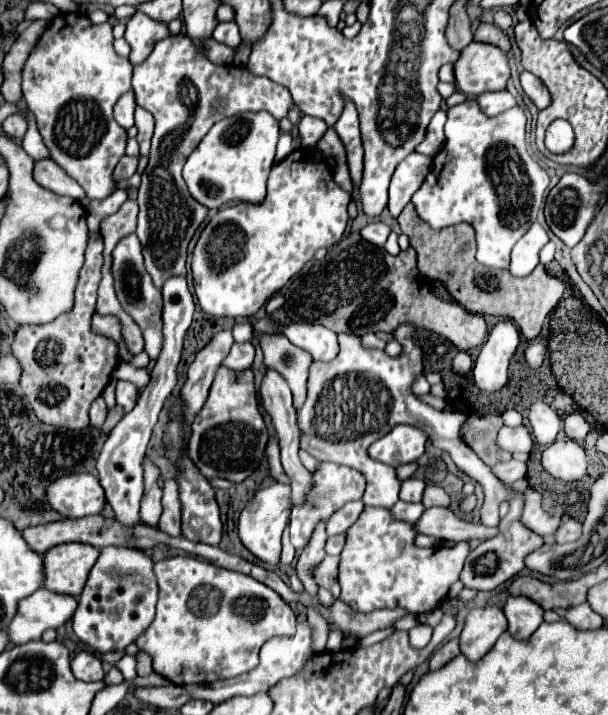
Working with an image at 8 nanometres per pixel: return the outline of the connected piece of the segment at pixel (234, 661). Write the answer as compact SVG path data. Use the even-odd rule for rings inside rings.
M194 556L164 558L154 564L154 574L160 588L156 618L136 640L136 646L148 652L154 672L176 686L218 682L254 670L264 642L296 632L296 614L290 606L274 590L246 574L218 568ZM200 586L212 586L220 592L220 606L212 616L196 616L188 606L192 592Z

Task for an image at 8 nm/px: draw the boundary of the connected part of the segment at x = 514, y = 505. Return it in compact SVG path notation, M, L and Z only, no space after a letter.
M516 494L510 502L510 510L508 514L500 520L498 524L498 536L482 542L478 548L474 548L468 554L466 566L462 570L460 580L464 582L466 588L476 588L476 590L494 590L500 584L504 584L506 580L514 578L518 572L524 570L524 560L530 552L534 552L536 548L542 546L542 538L536 536L534 532L528 532L528 528L524 528L520 524L520 512L522 512L522 498L520 494Z

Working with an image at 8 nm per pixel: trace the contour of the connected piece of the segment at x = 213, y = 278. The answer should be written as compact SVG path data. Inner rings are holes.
M298 148L268 176L268 192L260 204L240 202L214 214L202 230L192 250L194 294L200 308L212 316L252 316L256 314L286 282L314 258L320 248L334 246L348 226L350 196L334 182L332 166L318 148Z

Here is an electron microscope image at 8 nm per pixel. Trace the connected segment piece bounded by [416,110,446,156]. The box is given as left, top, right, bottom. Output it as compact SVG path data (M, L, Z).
M440 110L440 112L436 112L434 114L434 118L430 120L430 124L428 124L428 130L426 130L426 136L424 136L424 140L416 146L416 152L418 154L424 154L424 156L434 156L438 150L440 150L440 144L442 144L442 134L444 134L444 130L442 130L442 124L446 122L446 112L444 110Z

